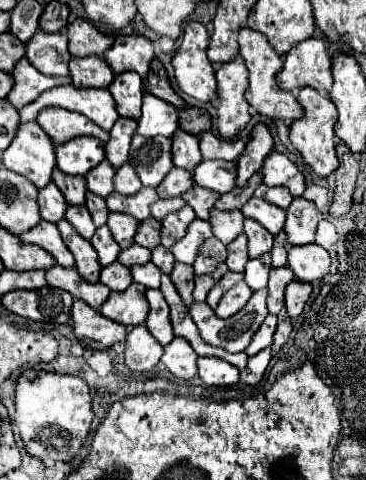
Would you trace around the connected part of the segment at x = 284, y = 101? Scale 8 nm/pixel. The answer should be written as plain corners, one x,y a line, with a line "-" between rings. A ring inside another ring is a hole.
241,28
239,30
239,54
243,56
249,68
249,88
245,92
245,98
253,106
253,110
273,120
299,120
303,116
303,108
291,92
285,92
279,88
277,72
283,70
283,58
277,56
277,52
271,48
267,38
263,38
263,34
251,28

